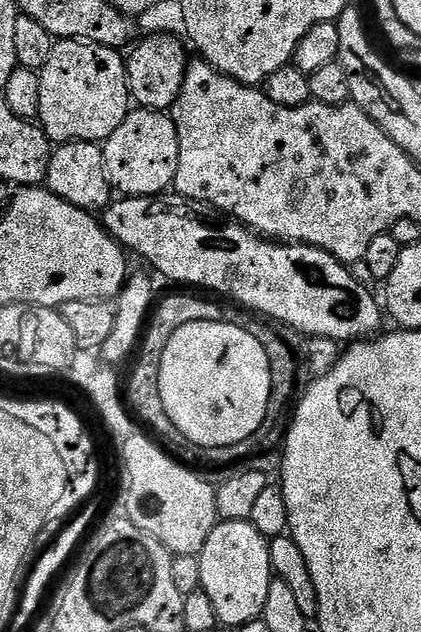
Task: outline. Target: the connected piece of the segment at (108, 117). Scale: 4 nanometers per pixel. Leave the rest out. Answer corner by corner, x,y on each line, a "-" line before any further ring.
61,40
53,43
51,58
39,69
42,99
38,101
38,123
53,145
69,144
75,140
85,140
91,144
103,142
110,138
110,134
114,134
114,130
118,130
118,126
122,126
130,111
130,93
126,60
120,55
117,49
104,48
100,44
90,44
82,40

